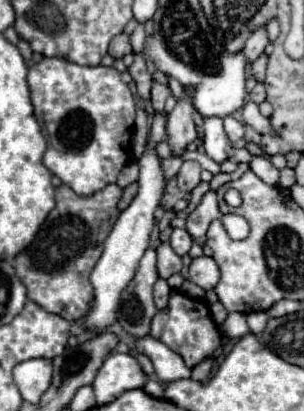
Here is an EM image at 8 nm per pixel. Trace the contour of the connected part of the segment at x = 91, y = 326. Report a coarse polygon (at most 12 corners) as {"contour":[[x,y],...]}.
{"contour":[[167,114],[153,120],[139,158],[139,192],[117,218],[91,272],[93,306],[83,326],[103,334],[149,246],[163,196],[155,146]]}

